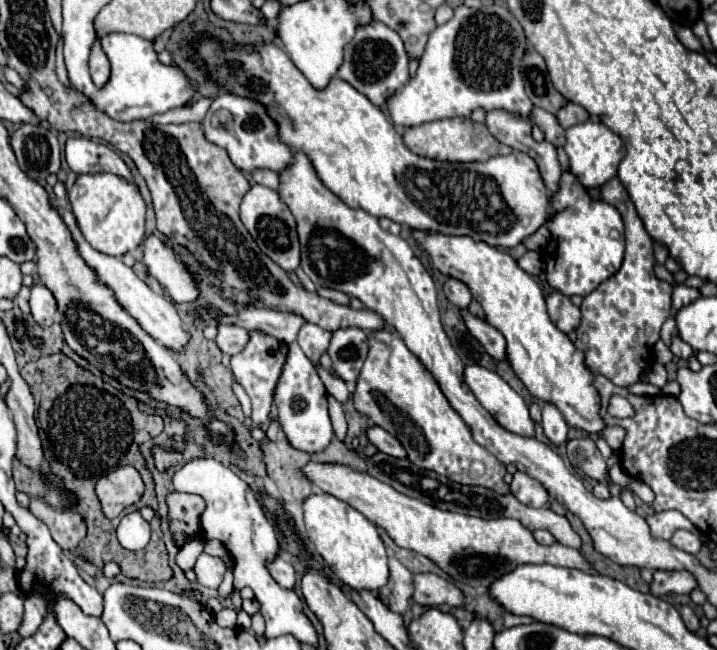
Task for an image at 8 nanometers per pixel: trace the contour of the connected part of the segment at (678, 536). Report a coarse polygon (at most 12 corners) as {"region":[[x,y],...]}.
{"region":[[677,530],[671,544],[689,554],[697,554],[701,540],[689,530]]}

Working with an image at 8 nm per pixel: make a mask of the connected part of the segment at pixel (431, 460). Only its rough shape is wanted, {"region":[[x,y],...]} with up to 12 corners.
{"region":[[371,334],[355,408],[413,466],[509,494],[401,336]]}

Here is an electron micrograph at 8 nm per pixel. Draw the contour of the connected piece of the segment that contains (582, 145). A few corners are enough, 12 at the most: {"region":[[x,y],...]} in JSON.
{"region":[[601,122],[565,132],[569,168],[585,188],[617,176],[623,140]]}

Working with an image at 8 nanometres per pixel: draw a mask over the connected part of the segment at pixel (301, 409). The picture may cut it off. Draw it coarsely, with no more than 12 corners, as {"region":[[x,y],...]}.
{"region":[[299,344],[289,346],[275,406],[295,450],[333,440],[327,390]]}

